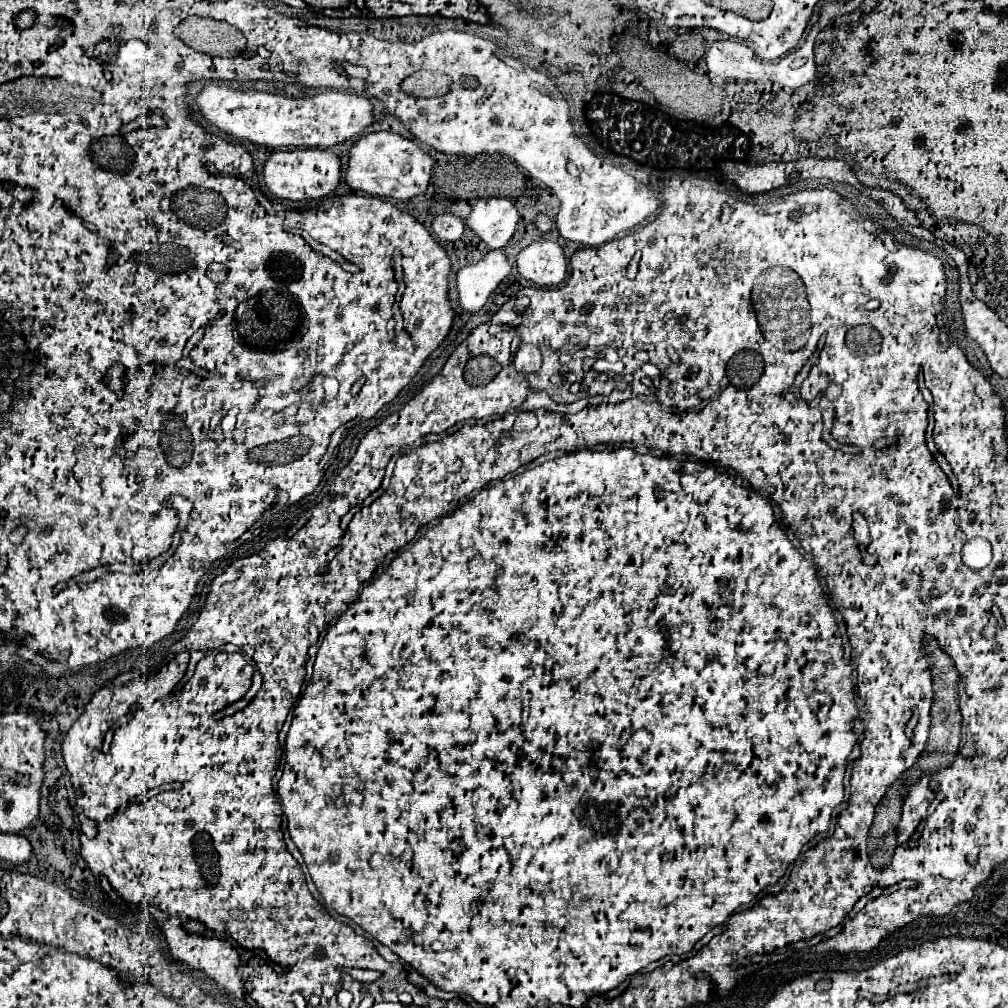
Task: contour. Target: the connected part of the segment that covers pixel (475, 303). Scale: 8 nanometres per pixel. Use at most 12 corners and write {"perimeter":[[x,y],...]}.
{"perimeter":[[503,250],[457,272],[461,308],[477,312],[511,274]]}

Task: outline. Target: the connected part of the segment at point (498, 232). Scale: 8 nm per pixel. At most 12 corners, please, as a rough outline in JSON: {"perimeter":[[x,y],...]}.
{"perimeter":[[507,198],[473,206],[469,226],[489,248],[511,240],[517,208]]}

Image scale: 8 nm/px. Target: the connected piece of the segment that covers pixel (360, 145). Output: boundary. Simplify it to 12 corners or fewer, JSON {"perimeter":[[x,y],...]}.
{"perimeter":[[393,132],[349,150],[347,184],[409,200],[429,186],[433,158]]}

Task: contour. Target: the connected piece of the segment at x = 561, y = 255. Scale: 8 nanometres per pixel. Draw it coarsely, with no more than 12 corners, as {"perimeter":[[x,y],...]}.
{"perimeter":[[541,240],[523,248],[517,270],[539,286],[567,276],[565,252]]}

